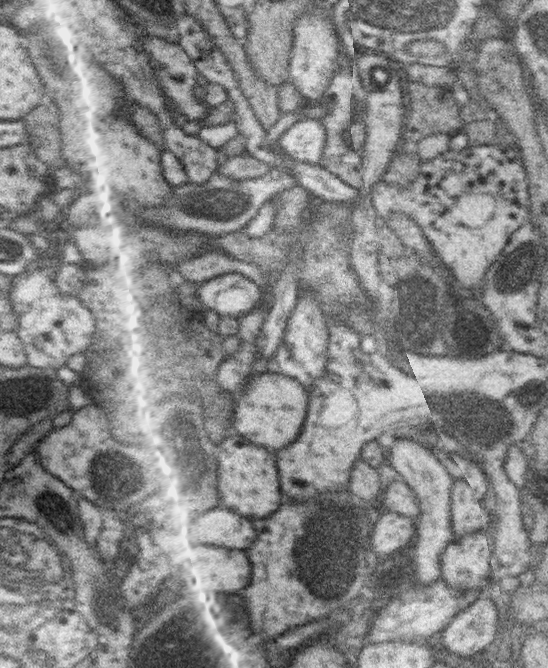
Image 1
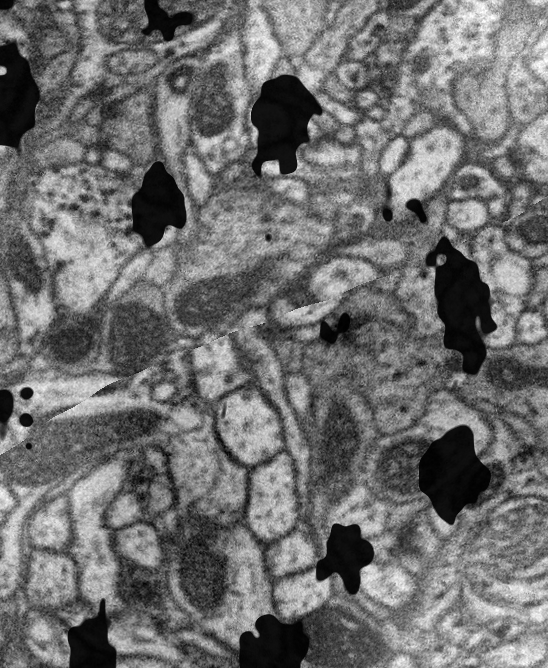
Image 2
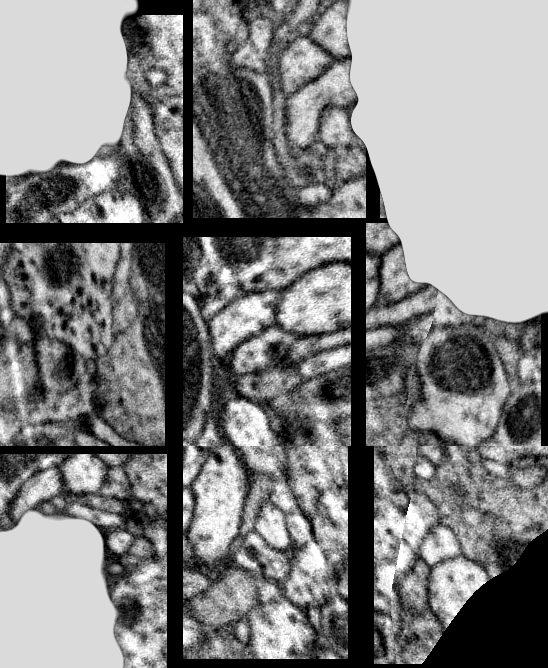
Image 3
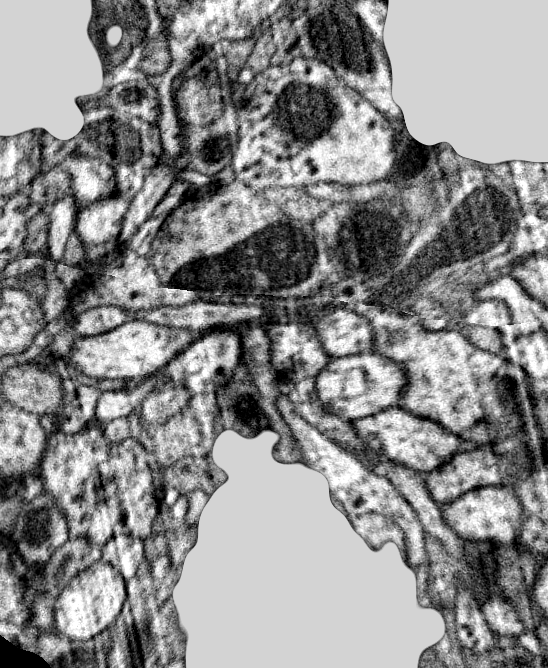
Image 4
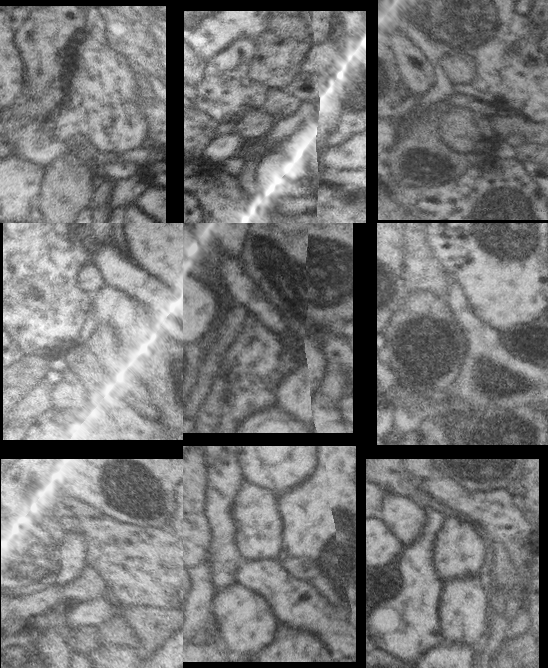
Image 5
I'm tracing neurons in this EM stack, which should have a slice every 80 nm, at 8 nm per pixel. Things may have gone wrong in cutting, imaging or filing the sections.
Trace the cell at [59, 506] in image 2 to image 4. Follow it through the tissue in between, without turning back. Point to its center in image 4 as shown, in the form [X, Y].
[545, 280]

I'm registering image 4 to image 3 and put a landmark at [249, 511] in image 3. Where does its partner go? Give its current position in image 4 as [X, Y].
[112, 383]

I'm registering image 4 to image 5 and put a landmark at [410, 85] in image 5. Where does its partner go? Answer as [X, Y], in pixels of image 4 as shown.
[141, 114]

